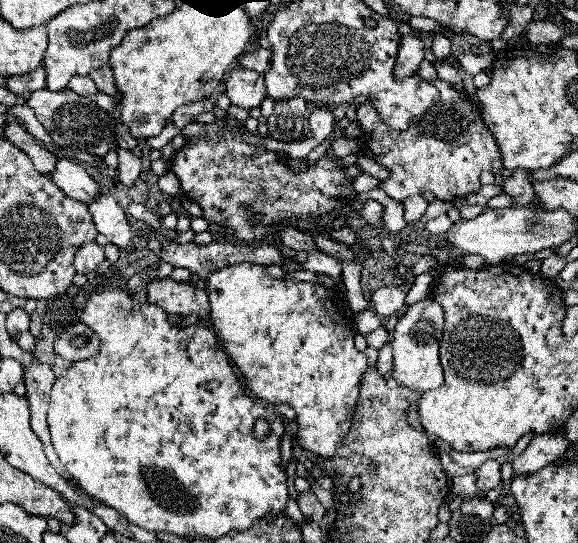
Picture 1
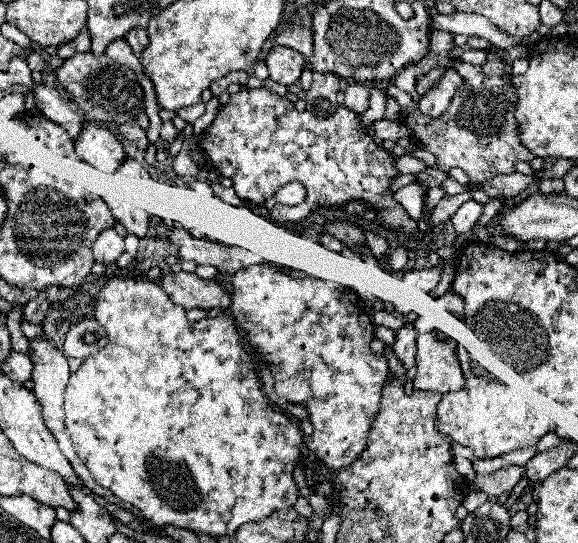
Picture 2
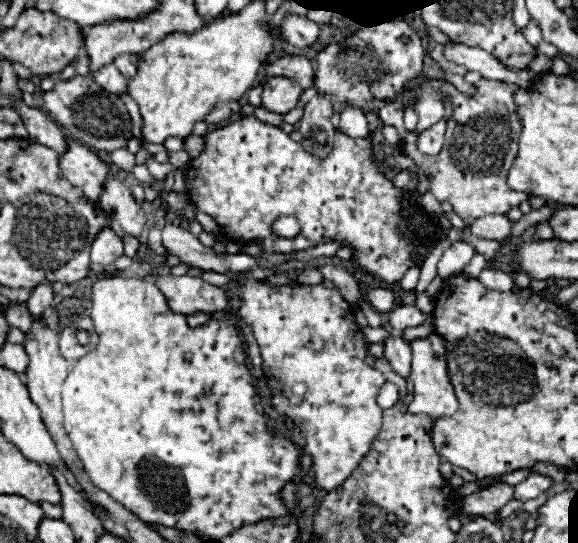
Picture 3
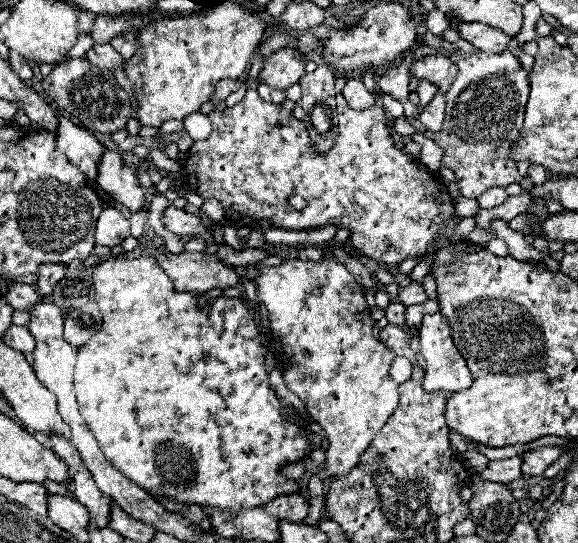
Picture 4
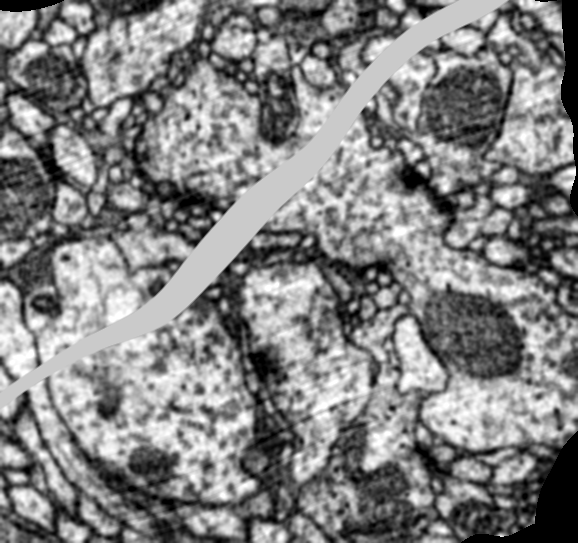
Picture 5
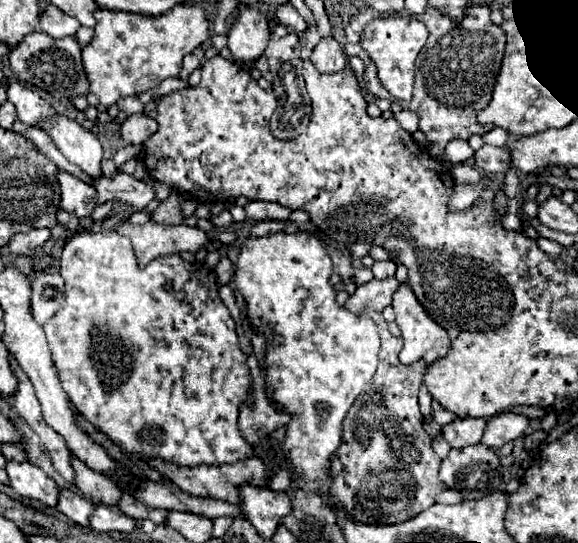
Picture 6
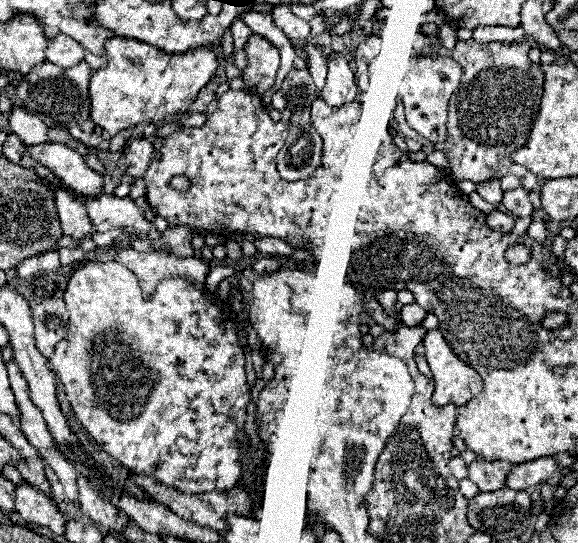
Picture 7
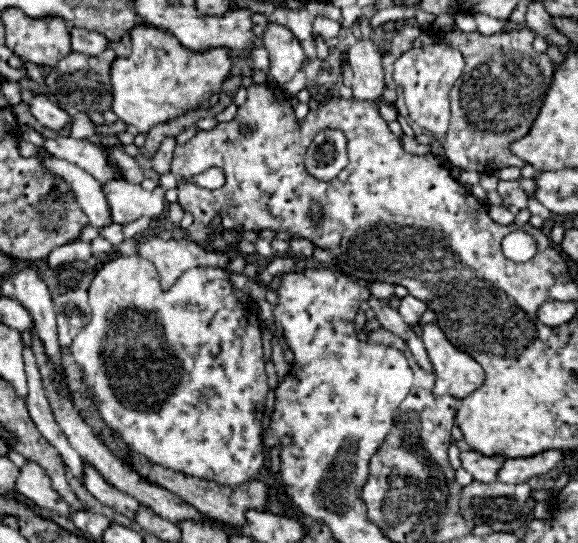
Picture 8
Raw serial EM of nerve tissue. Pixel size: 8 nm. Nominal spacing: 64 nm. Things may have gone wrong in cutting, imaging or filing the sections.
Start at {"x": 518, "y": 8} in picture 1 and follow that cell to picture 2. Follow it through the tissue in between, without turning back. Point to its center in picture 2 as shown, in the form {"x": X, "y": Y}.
{"x": 551, "y": 16}

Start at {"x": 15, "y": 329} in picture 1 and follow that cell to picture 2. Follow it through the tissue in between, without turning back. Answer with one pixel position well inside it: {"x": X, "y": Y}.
{"x": 34, "y": 313}

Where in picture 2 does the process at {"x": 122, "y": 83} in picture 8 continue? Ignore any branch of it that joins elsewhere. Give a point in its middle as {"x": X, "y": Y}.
{"x": 198, "y": 39}

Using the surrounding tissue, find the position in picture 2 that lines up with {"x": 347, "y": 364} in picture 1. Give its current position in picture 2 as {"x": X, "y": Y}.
{"x": 364, "y": 365}

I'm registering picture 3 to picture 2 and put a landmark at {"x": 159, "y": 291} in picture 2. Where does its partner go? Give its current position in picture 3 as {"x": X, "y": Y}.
{"x": 159, "y": 297}

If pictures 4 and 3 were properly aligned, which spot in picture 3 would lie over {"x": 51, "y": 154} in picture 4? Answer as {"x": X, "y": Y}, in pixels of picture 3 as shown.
{"x": 48, "y": 168}

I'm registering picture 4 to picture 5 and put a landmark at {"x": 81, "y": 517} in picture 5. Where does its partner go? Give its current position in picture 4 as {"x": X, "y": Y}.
{"x": 109, "y": 520}

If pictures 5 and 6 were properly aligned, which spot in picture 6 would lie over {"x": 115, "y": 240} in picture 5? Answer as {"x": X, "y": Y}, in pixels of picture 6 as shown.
{"x": 127, "y": 235}

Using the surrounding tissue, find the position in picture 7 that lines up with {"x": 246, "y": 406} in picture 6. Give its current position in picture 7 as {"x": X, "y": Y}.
{"x": 246, "y": 439}

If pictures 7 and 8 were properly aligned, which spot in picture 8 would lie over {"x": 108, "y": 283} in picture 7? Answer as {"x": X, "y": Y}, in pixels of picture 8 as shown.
{"x": 132, "y": 277}

